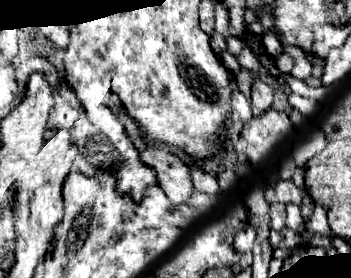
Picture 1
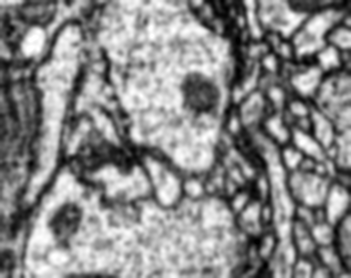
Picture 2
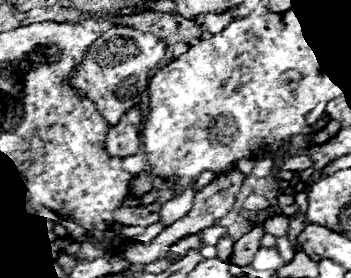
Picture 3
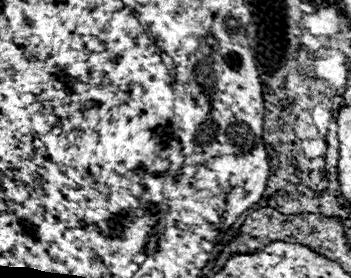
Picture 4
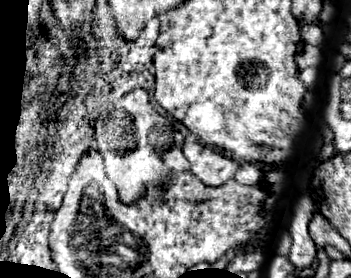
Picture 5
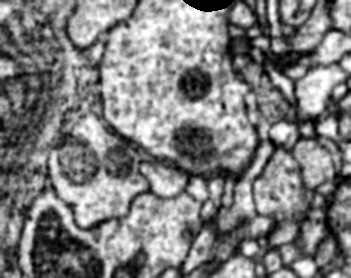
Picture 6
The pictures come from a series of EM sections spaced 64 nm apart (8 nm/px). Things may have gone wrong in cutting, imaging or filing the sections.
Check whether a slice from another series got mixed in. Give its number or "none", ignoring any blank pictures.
4

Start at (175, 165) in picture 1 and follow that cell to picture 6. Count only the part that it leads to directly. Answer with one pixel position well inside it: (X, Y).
(165, 182)

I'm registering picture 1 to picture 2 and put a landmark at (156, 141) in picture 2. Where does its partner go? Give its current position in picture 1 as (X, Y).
(168, 141)

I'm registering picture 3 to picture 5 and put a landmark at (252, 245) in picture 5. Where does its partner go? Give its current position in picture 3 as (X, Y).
(70, 215)

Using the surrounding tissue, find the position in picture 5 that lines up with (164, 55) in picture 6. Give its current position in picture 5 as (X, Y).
(225, 43)

